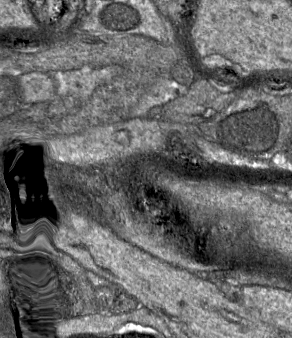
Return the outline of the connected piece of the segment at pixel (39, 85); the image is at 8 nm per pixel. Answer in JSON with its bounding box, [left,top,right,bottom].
[17,72,55,107]

